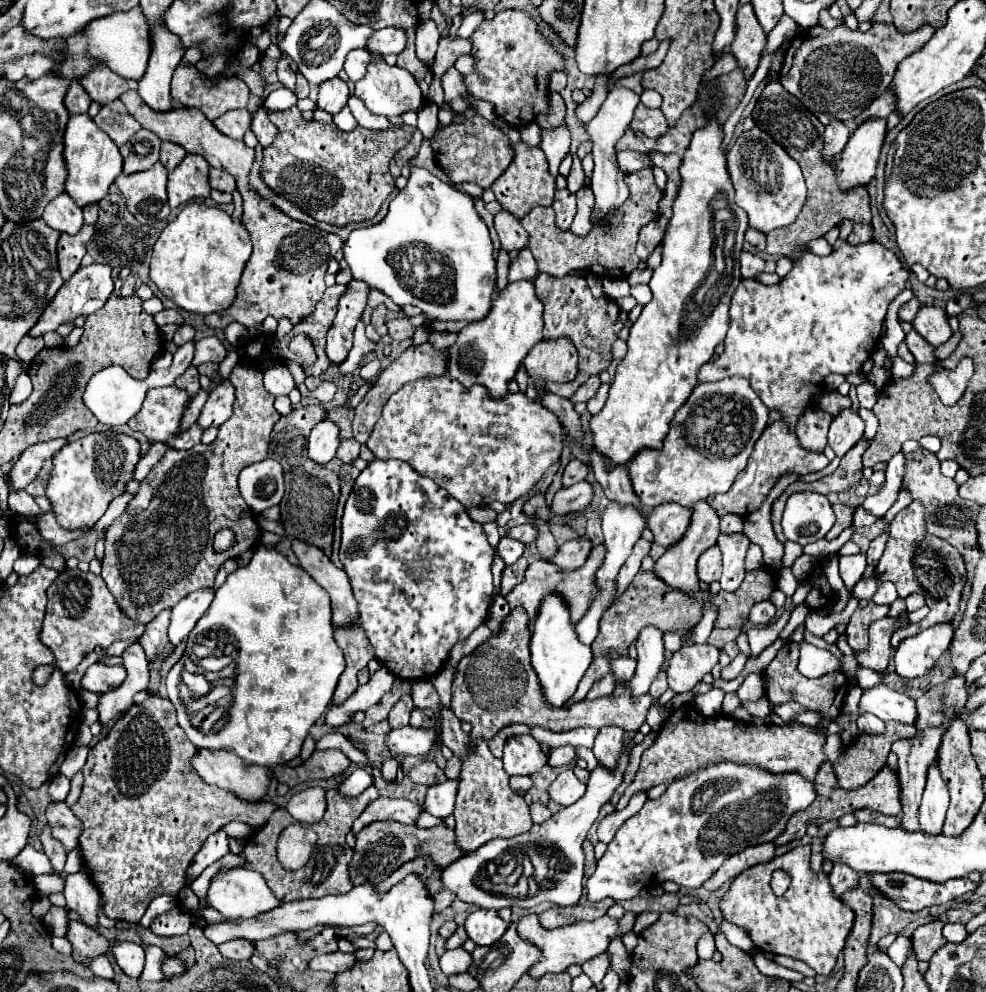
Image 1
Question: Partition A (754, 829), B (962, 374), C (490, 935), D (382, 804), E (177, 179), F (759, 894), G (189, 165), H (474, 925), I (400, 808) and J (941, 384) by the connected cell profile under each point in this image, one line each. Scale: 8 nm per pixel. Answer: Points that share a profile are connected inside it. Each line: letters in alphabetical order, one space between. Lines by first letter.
A
B J
C H
D I
E G
F

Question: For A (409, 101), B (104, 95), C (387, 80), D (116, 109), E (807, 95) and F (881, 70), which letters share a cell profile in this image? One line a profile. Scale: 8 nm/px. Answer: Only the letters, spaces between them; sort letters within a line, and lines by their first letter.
A C
B
D
E F

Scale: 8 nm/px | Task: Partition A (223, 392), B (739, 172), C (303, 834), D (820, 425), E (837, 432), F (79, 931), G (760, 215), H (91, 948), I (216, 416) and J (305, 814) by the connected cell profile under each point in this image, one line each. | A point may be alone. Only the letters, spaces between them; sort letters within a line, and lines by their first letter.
A I
B G
C
D
E
F H
J

